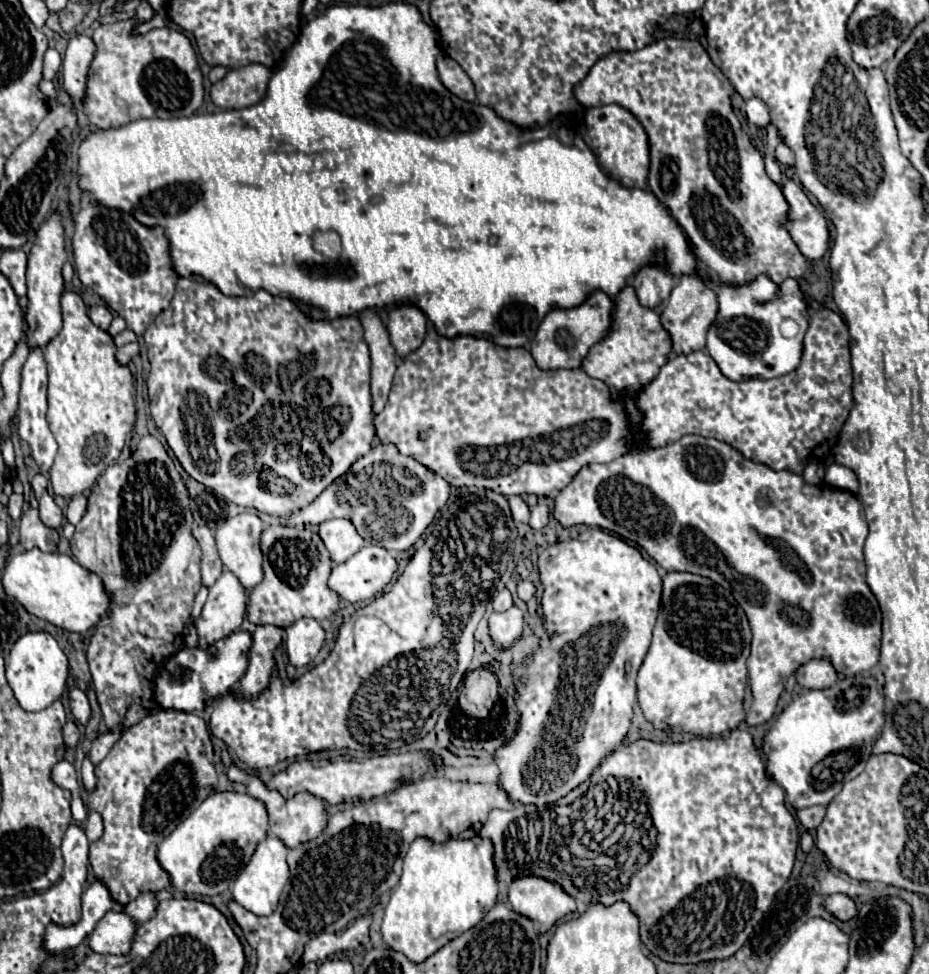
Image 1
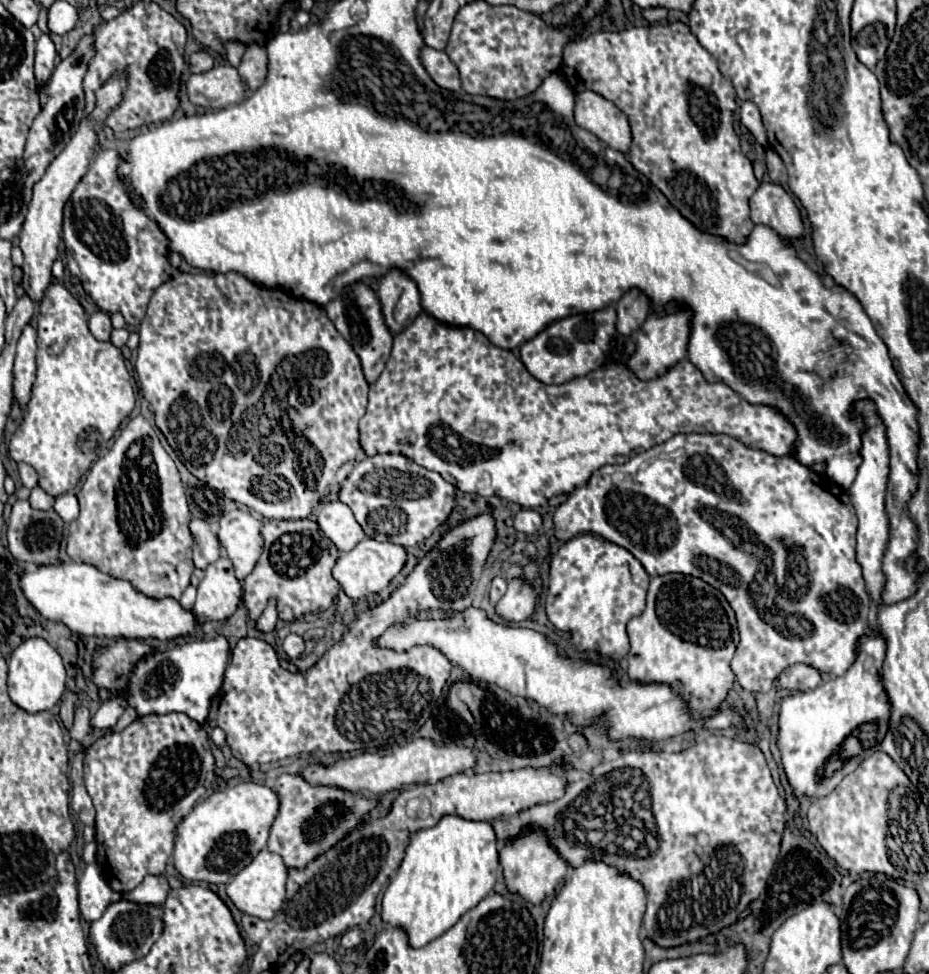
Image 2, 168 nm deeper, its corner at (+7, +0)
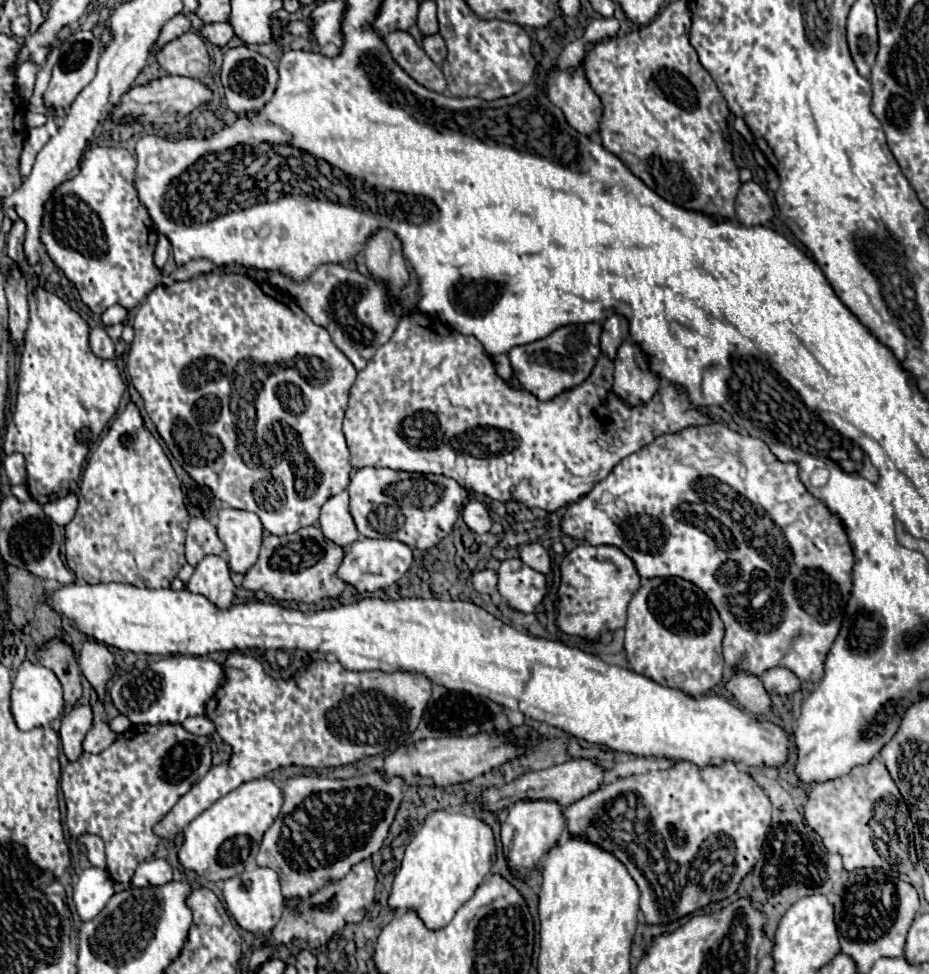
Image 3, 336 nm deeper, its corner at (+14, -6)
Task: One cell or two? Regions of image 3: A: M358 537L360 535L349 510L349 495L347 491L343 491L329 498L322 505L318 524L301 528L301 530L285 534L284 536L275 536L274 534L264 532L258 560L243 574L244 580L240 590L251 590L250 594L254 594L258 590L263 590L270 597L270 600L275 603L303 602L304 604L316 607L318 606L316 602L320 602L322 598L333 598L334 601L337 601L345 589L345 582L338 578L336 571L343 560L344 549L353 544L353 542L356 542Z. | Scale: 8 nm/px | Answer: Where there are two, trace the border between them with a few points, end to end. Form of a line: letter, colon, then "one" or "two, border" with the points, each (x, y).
A: two, border (318, 524), (322, 534), (343, 549)

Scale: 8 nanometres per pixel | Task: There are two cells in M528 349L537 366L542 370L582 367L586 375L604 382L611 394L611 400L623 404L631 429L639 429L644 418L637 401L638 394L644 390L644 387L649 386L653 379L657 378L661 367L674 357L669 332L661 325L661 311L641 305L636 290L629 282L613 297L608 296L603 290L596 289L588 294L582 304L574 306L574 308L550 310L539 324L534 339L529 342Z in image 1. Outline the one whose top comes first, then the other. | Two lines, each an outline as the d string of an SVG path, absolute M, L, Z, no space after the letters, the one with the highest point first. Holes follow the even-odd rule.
M627 283L612 297L613 312L610 329L600 342L589 348L581 360L586 375L601 380L608 387L611 400L623 404L626 419L631 429L641 427L644 414L638 404L638 394L660 374L661 367L673 359L673 346L668 330L661 325L661 311L643 306L636 290Z
M600 289L592 290L586 300L574 308L550 310L528 345L537 366L542 370L580 368L581 360L585 358L589 348L606 336L612 322L612 312L612 297Z

